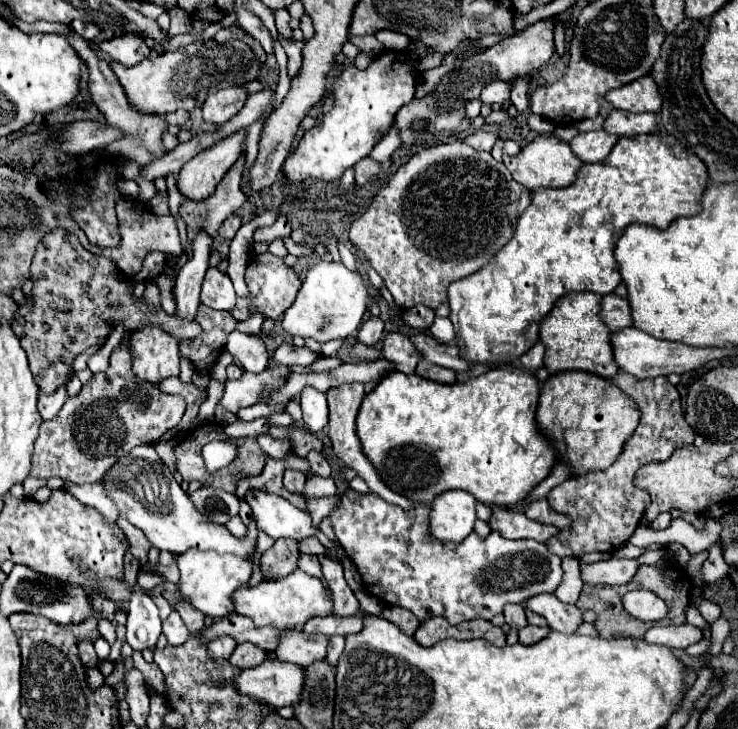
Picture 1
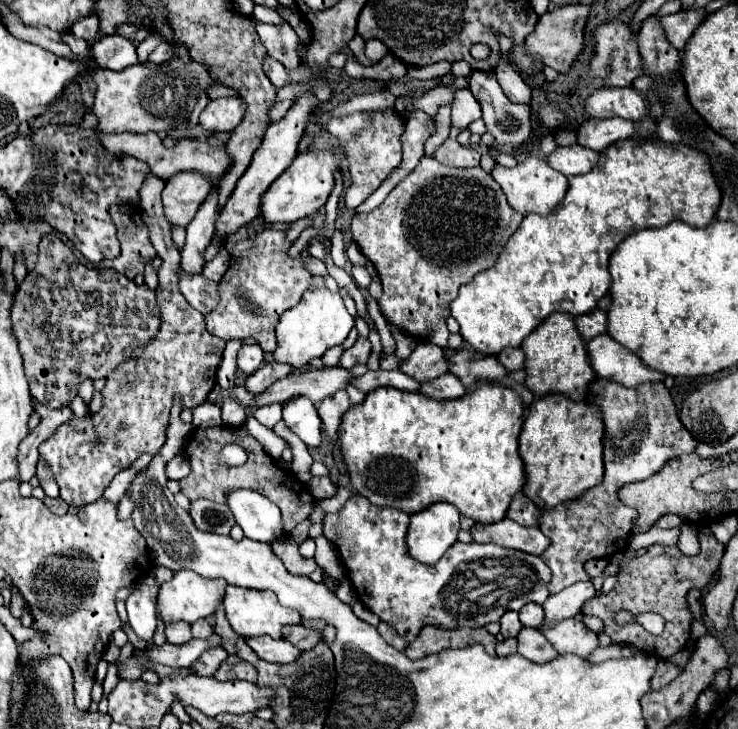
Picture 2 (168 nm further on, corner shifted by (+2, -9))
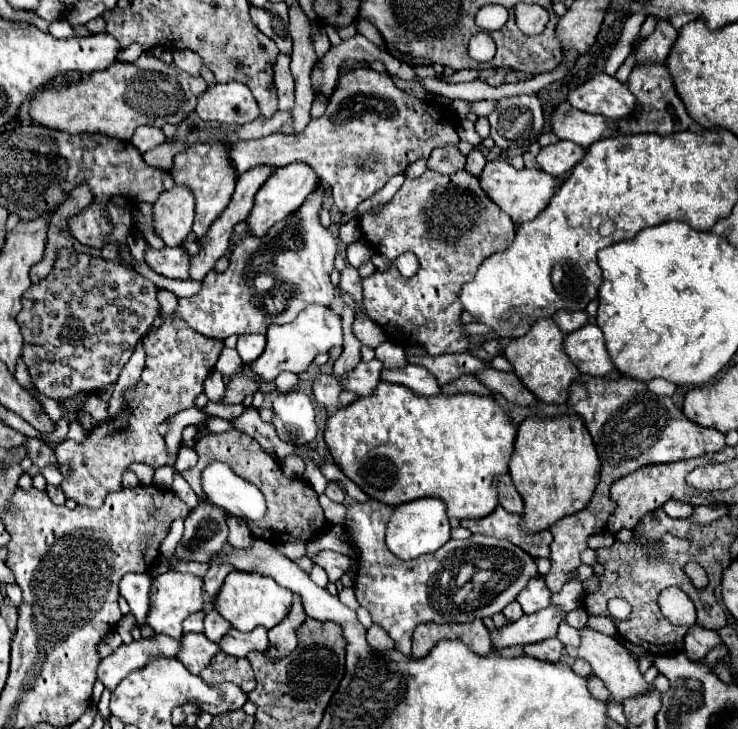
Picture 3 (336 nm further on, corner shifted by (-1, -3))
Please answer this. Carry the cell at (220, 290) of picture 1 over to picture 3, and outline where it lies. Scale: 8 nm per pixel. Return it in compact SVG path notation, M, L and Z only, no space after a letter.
M146 247L144 251L146 265L158 275L170 279L188 279L188 259L190 255L184 251L184 247L164 247L164 249Z

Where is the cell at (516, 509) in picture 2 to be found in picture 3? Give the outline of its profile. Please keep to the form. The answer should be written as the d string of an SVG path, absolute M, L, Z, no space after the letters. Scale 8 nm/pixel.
M508 473L500 477L500 483L498 483L498 501L510 513L522 515L522 511L524 511L524 501L522 501L520 493L516 491L516 487L512 485Z

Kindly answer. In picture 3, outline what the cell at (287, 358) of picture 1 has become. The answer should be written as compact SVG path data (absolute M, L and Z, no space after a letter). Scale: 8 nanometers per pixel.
M234 375L226 385L226 401L228 405L242 403L246 395L254 395L258 391L258 381L250 375Z

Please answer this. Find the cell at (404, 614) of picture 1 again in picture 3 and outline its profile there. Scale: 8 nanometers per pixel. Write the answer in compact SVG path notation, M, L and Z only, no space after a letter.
M372 625L366 633L366 639L368 639L368 645L378 651L378 653L384 653L384 651L390 651L394 649L394 641L378 627L378 625Z

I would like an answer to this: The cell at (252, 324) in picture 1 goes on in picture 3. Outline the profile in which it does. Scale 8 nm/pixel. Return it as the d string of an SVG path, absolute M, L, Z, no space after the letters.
M226 347L226 349L222 351L218 363L216 363L216 371L220 371L220 373L226 375L226 377L230 377L230 375L234 375L236 371L240 371L240 367L242 367L242 359L240 359L238 351Z

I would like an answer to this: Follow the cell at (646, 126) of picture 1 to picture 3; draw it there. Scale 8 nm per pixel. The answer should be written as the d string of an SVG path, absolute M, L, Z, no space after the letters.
M560 103L552 113L552 131L558 139L574 141L584 149L602 139L606 131L606 119L602 115L590 115L570 107L568 103Z

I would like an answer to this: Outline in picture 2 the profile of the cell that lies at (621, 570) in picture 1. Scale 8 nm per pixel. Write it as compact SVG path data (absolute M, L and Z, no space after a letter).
M591 579L587 581L579 581L567 589L563 589L561 593L551 595L545 603L543 603L543 611L545 611L545 619L555 623L559 619L567 619L573 617L581 611L581 605L587 599L597 597L599 591L595 589L595 585L591 583Z

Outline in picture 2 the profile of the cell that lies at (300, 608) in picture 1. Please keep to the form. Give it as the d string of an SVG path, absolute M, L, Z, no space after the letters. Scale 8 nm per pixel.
M227 587L227 595L223 599L227 619L233 627L233 631L241 637L259 637L269 635L273 639L283 639L283 625L295 625L301 623L301 615L295 609L287 609L277 601L277 595L273 591L257 591L257 589L245 589L245 587Z

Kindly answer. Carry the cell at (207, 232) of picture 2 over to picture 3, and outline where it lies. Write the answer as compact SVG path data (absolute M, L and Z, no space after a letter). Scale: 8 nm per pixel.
M218 139L204 141L204 143L192 143L174 157L174 165L170 169L174 183L188 187L194 193L194 201L196 201L194 233L198 239L202 235L206 235L206 231L216 221L216 217L226 209L226 205L230 203L230 197L234 193L238 175L234 173L234 165L230 165L230 157L226 157L226 145L232 145L232 143L218 141Z

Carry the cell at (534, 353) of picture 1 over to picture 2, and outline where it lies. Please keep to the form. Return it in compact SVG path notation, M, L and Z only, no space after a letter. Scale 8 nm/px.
M521 349L501 351L501 353L497 355L497 359L499 359L499 363L501 363L509 373L519 371L519 369L523 369L523 365L525 365L525 355L523 355Z

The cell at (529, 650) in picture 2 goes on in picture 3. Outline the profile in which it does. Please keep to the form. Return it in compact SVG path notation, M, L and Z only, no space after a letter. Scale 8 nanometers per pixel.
M554 637L554 639L544 639L540 643L526 645L524 653L528 657L534 657L534 659L542 659L542 661L548 661L548 663L558 663L560 657L562 657L562 649L564 649L564 645Z

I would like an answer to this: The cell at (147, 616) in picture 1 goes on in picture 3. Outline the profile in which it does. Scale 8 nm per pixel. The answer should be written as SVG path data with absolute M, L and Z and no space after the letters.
M128 573L120 581L120 595L128 601L138 625L146 621L148 613L148 589L152 583L150 573Z

